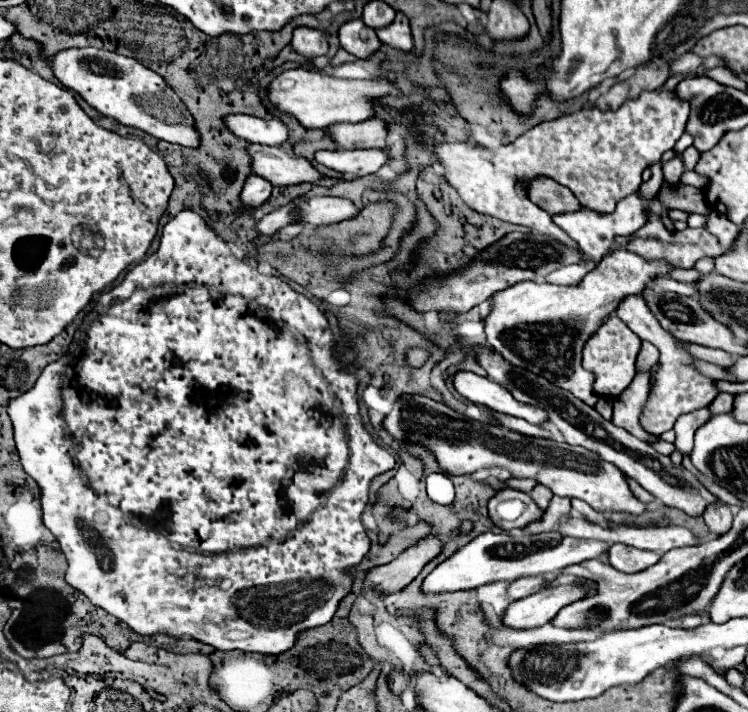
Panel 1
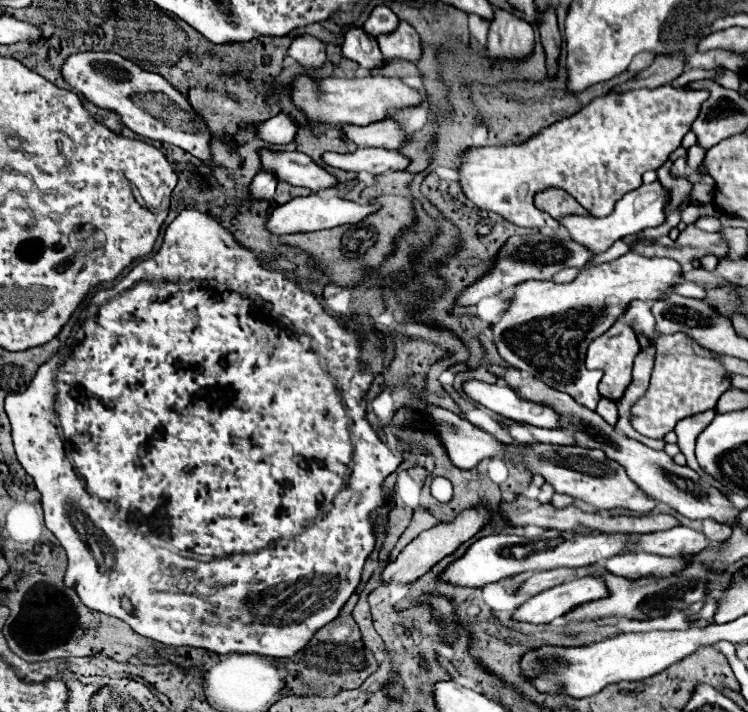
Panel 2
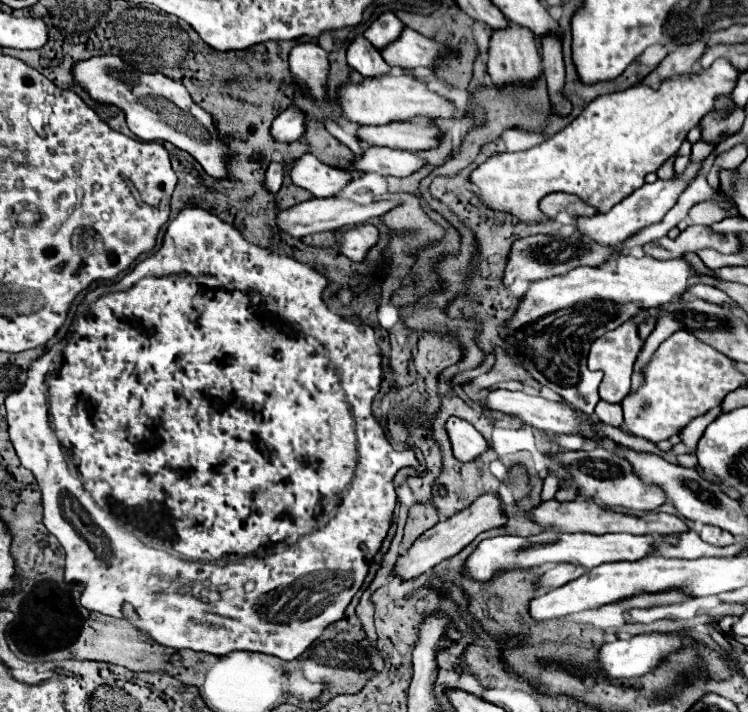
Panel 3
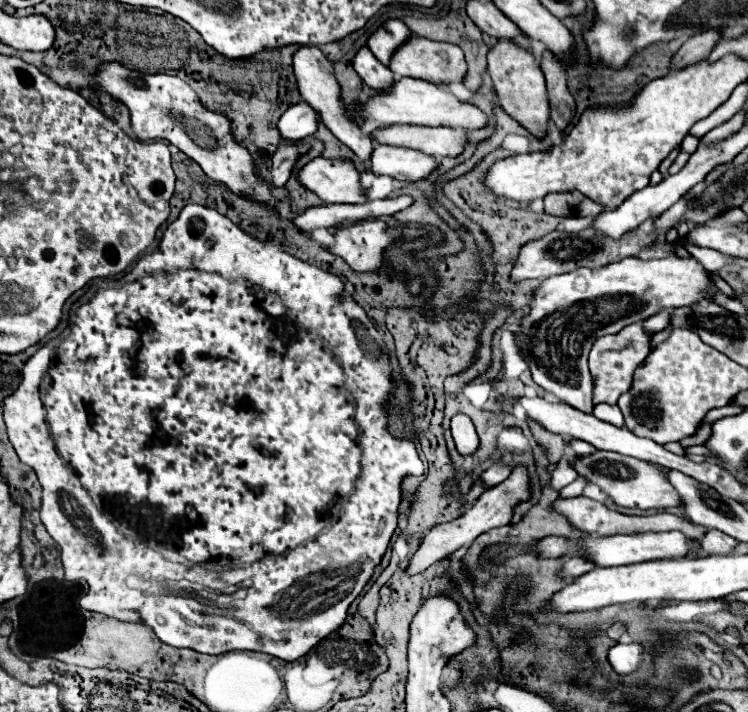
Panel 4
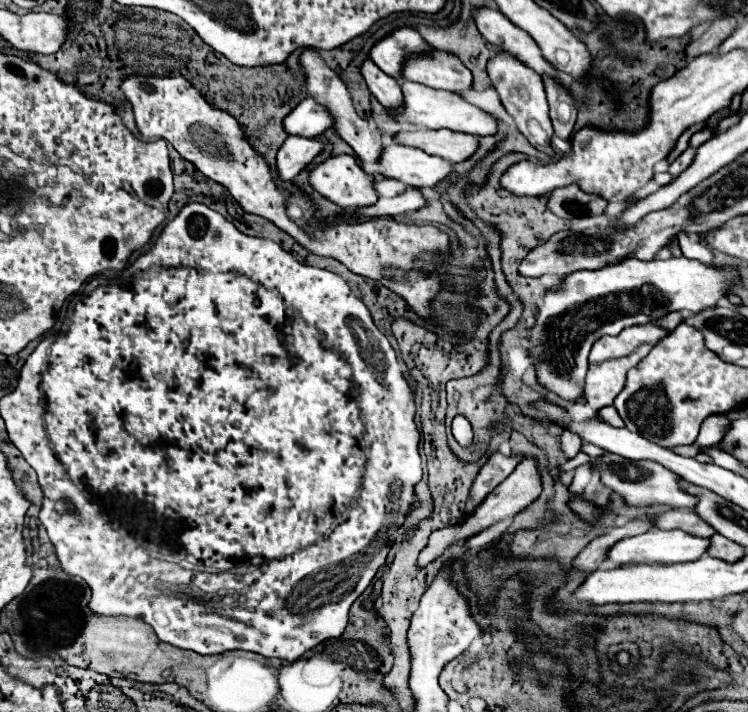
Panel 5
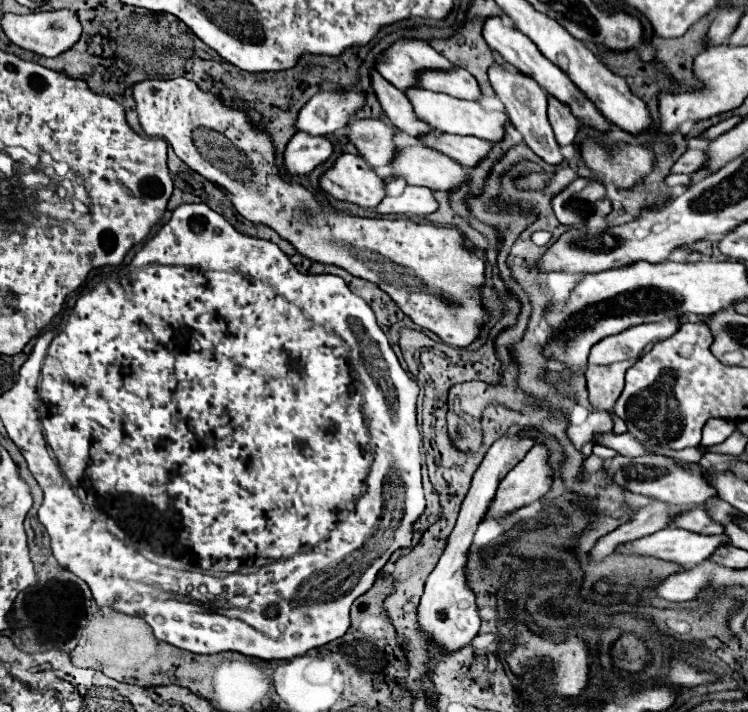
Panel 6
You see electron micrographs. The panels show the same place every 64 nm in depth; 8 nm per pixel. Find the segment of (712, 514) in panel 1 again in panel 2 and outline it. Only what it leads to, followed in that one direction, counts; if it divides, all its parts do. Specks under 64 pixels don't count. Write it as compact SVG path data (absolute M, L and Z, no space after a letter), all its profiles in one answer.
M704 520L704 536L712 542L724 542L732 534L732 528L728 524L716 524L716 520Z

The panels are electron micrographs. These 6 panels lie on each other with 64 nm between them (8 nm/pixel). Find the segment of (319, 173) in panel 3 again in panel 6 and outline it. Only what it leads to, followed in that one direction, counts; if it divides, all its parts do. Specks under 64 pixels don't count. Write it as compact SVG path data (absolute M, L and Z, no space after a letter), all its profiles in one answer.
M340 154L320 180L320 188L336 200L374 208L384 198L384 182L372 172L364 158Z

